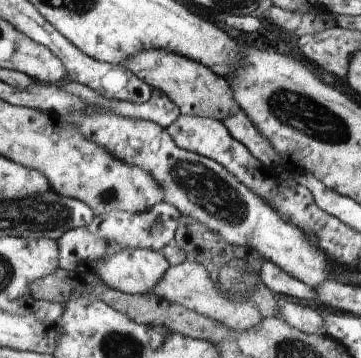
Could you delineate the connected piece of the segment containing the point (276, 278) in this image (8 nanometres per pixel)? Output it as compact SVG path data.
M265 261L259 275L261 281L274 294L282 294L284 297L297 297L301 301L315 302L315 288L305 285L298 278L291 277L282 266L275 265L275 262Z

